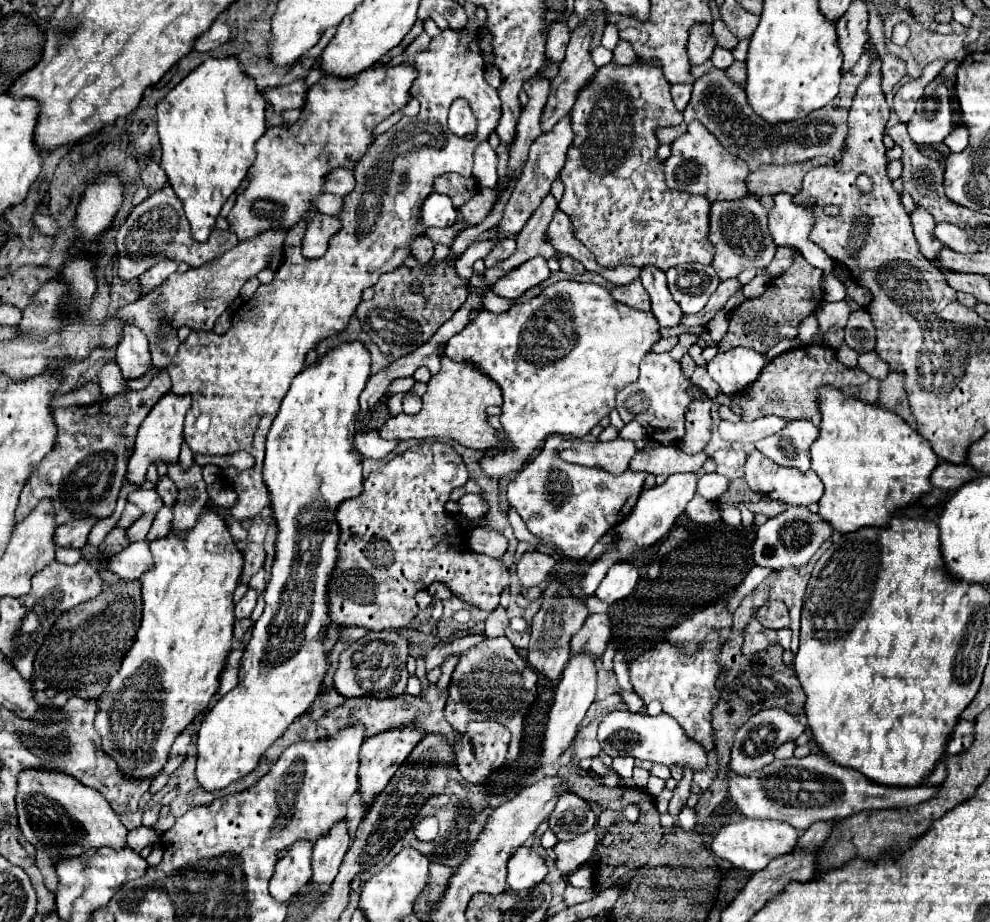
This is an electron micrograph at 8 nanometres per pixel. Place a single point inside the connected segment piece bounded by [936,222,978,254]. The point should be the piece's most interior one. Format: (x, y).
(952, 236)

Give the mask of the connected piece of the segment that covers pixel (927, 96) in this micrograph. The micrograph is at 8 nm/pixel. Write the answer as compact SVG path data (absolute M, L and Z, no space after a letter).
M942 78L930 82L924 90L924 96L916 104L916 112L908 120L908 134L918 144L940 144L952 130L952 108L950 108L950 92L944 86Z

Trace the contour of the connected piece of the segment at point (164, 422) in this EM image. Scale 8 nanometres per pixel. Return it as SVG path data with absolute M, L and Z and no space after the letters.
M172 392L162 396L162 400L150 410L150 414L144 418L144 422L140 424L140 428L136 432L136 446L134 446L132 458L128 462L128 474L126 474L130 484L142 486L146 482L146 474L148 474L150 464L158 464L158 462L176 464L178 462L180 446L184 442L182 428L184 428L184 418L186 418L188 410L190 410L190 398L176 396Z

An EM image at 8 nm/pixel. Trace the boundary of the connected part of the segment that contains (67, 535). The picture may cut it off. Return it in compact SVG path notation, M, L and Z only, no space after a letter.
M80 518L56 528L56 546L60 548L82 548L88 540L88 534L96 518Z

